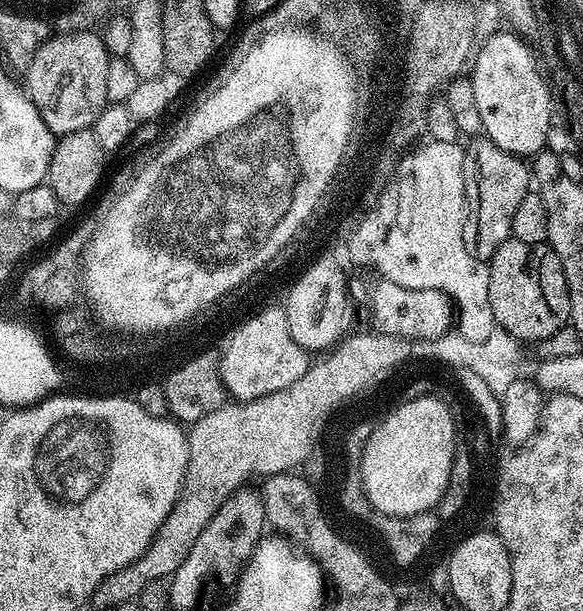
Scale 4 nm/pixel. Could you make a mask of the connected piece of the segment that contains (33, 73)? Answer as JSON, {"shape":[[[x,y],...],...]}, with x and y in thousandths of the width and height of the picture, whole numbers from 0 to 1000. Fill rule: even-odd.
{"shape":[[[154,47],[137,54],[87,57],[62,82],[45,108],[43,142],[93,219],[113,221],[161,206],[187,170],[184,151],[192,98],[175,59]]]}

